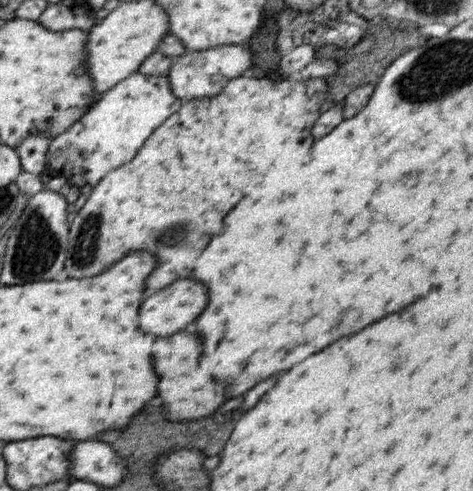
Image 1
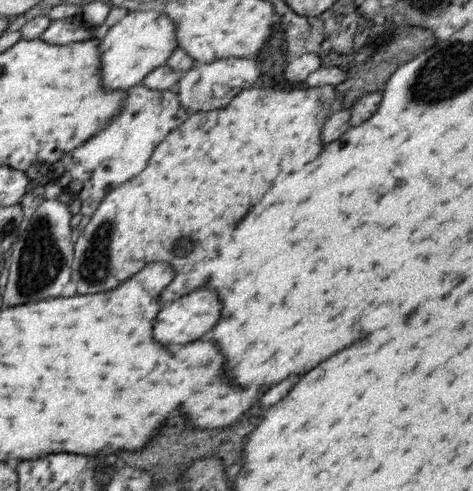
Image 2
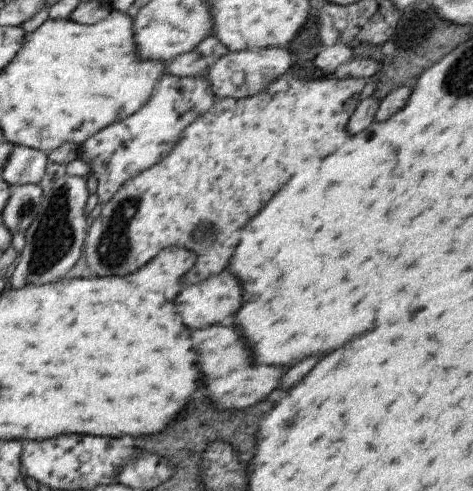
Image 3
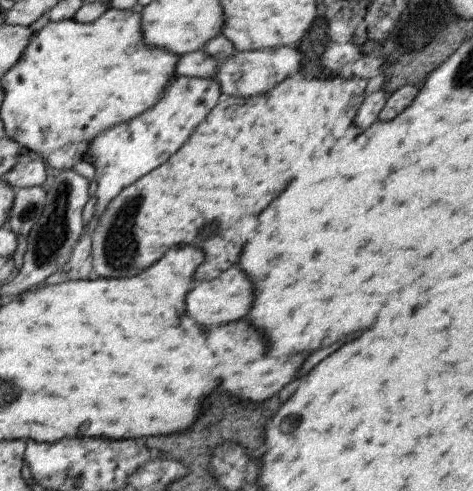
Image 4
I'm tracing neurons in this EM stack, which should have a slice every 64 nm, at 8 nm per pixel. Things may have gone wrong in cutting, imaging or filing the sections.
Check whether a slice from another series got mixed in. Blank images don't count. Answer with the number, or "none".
none

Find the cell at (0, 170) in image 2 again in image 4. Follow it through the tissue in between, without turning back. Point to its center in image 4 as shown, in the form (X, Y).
(29, 173)

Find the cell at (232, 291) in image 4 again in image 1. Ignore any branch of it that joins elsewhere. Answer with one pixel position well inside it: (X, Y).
(170, 311)

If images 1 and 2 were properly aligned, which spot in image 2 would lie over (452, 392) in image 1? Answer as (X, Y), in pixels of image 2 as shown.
(460, 399)

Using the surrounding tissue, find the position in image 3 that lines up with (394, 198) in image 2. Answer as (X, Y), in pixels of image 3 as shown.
(410, 196)

